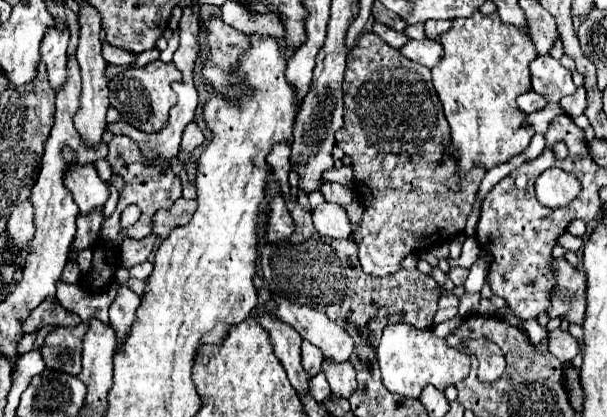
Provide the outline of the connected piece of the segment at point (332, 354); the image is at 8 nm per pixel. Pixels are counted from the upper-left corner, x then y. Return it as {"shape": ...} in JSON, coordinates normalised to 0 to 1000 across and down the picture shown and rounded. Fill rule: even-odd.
{"shape":[[[451,715],[458,724],[458,763],[478,777],[491,801],[524,830],[540,868],[570,868],[580,849],[580,811],[557,777],[540,767],[534,748],[511,734],[491,734],[468,715]]]}

